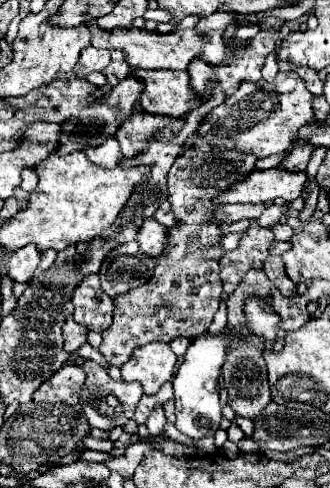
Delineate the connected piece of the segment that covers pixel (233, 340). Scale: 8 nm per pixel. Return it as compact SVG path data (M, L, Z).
M224 329L220 333L206 331L190 341L184 361L180 363L174 383L172 383L174 385L174 403L176 403L176 427L178 427L178 431L188 435L190 439L214 435L214 431L218 429L220 419L222 419L220 391L218 391L222 365L226 363L228 351L234 345L244 343L244 339L246 337L242 333L232 333L232 331Z

